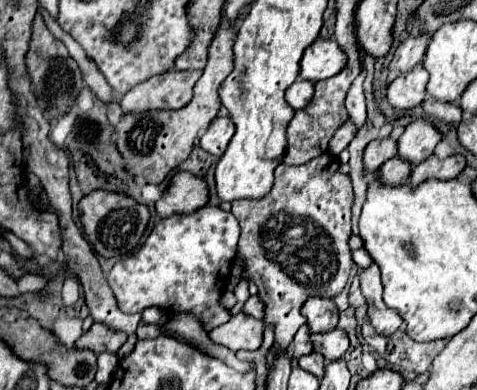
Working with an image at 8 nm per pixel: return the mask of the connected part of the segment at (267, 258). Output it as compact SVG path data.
M323 154L319 158L313 158L303 166L279 164L279 168L275 170L273 188L267 196L259 200L243 198L231 202L233 206L231 212L241 226L237 254L247 260L245 272L259 288L259 298L265 304L263 322L275 326L275 344L269 350L267 366L271 366L279 350L285 350L289 346L299 326L305 324L305 316L301 314L301 306L305 304L305 300L309 300L311 296L333 298L345 288L349 272L353 268L351 248L347 244L351 236L353 188L351 188L351 178L339 172L339 164L341 164L339 158L333 154Z

